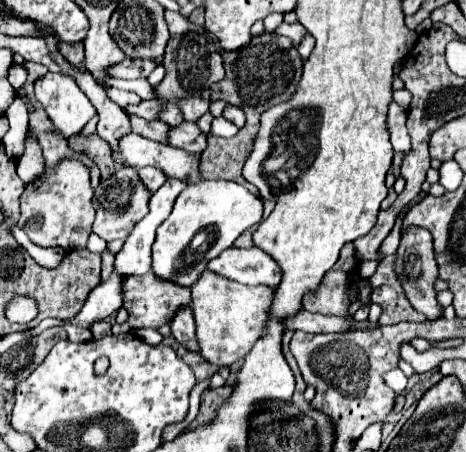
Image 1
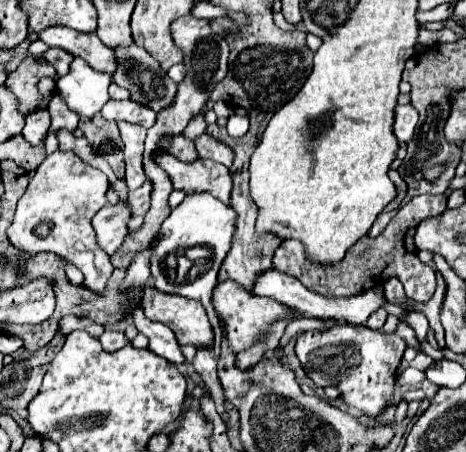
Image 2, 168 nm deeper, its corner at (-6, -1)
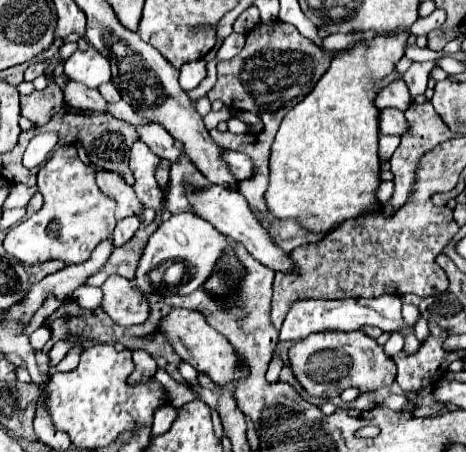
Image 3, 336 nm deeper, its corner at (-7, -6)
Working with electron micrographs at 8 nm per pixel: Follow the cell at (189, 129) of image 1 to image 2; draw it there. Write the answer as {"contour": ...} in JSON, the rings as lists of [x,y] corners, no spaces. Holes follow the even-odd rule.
{"contour":[[[204,133],[202,137],[198,137],[194,143],[196,143],[198,155],[202,159],[212,159],[212,161],[222,163],[226,167],[230,167],[234,163],[234,151],[226,143],[210,137],[208,133]]]}

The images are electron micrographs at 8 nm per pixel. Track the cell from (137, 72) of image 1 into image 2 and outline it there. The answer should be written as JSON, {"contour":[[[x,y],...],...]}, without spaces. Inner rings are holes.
{"contour":[[[50,27],[38,35],[48,47],[58,47],[74,57],[82,57],[90,67],[114,73],[114,51],[98,41],[96,33],[78,33],[68,27]]]}

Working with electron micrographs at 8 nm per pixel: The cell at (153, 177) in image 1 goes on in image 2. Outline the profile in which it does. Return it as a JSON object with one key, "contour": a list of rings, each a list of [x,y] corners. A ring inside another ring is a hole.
{"contour":[[[146,181],[146,185],[142,185],[142,189],[136,189],[136,191],[130,191],[130,213],[132,215],[146,215],[148,207],[150,207],[150,181]]]}

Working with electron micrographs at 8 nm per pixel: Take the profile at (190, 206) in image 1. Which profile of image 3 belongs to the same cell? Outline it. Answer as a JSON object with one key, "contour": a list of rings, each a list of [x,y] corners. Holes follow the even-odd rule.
{"contour":[[[195,212],[175,214],[169,220],[161,222],[159,228],[151,234],[151,238],[149,238],[149,242],[143,250],[143,256],[139,260],[135,282],[143,292],[157,292],[159,288],[153,286],[153,282],[149,278],[149,272],[165,260],[181,260],[181,262],[185,262],[185,266],[189,270],[187,272],[189,280],[179,286],[177,294],[181,294],[181,296],[191,294],[197,288],[201,288],[203,282],[207,282],[207,278],[211,276],[211,270],[215,270],[215,262],[223,256],[223,248],[227,248],[227,246],[229,246],[229,238],[223,232],[215,230],[215,226],[211,226],[211,222],[199,218]]]}

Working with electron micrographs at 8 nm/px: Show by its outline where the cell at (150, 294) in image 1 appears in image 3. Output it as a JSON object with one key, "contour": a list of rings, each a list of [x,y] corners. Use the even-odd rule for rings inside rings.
{"contour":[[[187,308],[171,310],[171,314],[167,314],[163,322],[159,322],[159,330],[185,362],[189,362],[197,372],[209,374],[215,384],[229,384],[245,374],[227,338],[223,338],[223,334],[219,334],[215,328],[211,328],[209,322],[203,318],[203,314],[199,314],[199,310],[187,310]]]}

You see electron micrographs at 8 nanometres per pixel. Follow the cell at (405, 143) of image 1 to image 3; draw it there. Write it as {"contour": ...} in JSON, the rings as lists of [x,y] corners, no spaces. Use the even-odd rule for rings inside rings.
{"contour":[[[385,108],[379,114],[379,132],[389,136],[403,136],[407,132],[407,118],[401,110]]]}

